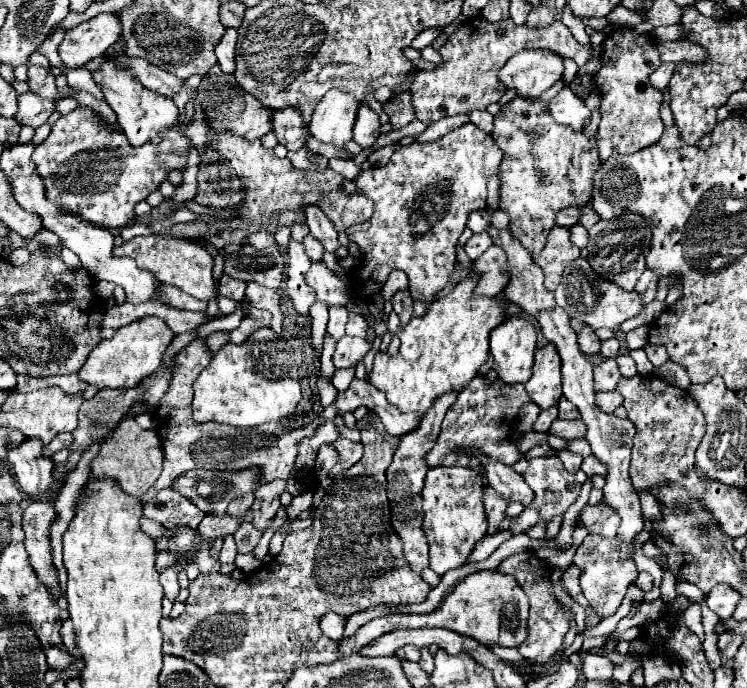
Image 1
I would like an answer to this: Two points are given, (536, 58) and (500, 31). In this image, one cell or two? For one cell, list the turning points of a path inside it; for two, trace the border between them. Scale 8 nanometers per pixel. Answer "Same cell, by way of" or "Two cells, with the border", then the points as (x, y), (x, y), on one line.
Two cells, with the border (508, 89), (506, 84), (499, 80), (498, 73), (517, 52), (524, 49), (542, 48), (559, 53), (559, 56), (562, 56), (564, 59)

